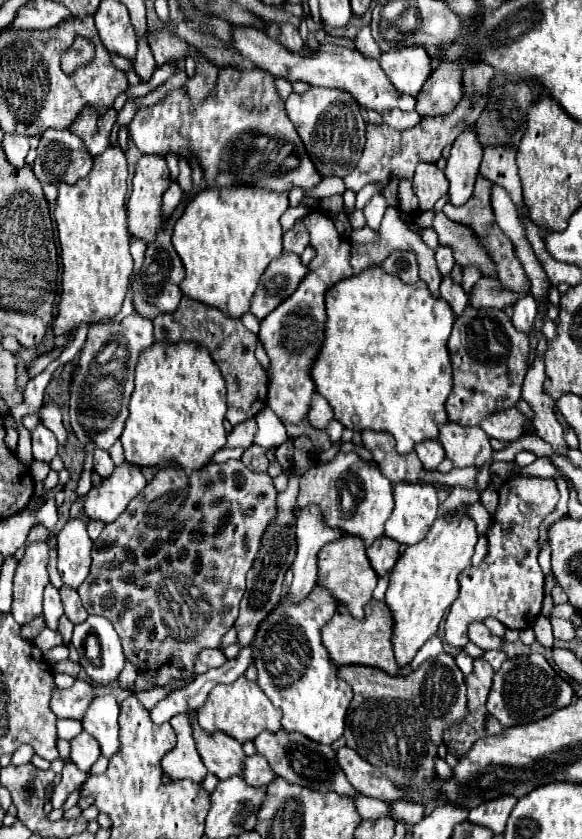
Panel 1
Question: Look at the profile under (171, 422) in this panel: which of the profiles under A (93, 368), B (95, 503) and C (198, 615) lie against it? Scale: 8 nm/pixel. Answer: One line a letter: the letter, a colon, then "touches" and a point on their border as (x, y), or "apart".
A: touches (133, 390)
B: touches (133, 465)
C: touches (193, 471)

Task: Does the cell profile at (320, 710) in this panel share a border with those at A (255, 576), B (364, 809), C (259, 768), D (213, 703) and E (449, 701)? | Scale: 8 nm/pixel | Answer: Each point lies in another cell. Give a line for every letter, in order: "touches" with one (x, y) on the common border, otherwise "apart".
A: touches (265, 619)
B: apart
C: apart
D: touches (271, 702)
E: touches (351, 698)

